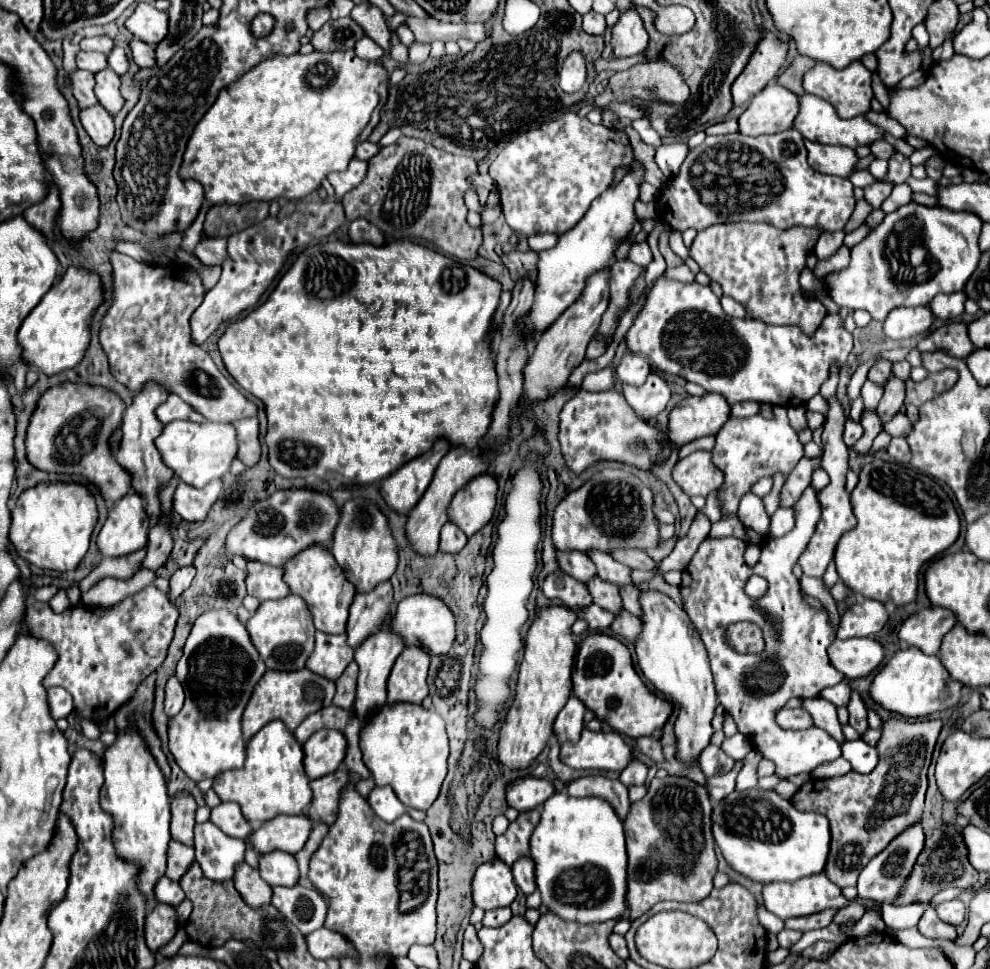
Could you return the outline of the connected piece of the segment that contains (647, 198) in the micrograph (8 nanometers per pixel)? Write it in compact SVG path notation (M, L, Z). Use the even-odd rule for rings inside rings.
M643 182L640 186L640 199L644 203L654 201L659 194L659 189L648 182Z

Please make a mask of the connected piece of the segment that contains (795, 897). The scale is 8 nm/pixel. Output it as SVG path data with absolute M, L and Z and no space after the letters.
M815 874L815 876L807 876L795 882L769 882L763 884L763 900L765 900L765 908L769 912L773 912L775 916L779 916L781 920L787 918L797 918L797 916L809 916L827 908L843 908L847 904L847 900L841 894L841 888L831 884L831 880L825 874Z

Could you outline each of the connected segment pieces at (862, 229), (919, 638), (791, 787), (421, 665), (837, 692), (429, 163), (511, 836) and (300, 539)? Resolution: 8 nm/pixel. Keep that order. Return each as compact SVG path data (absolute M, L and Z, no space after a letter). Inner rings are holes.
M863 224L863 226L859 226L857 230L853 230L853 232L845 234L845 242L843 242L843 244L845 244L847 248L853 248L853 246L855 246L855 244L859 244L867 234L869 234L869 228Z
M923 608L911 614L899 630L903 646L917 646L927 654L939 654L943 636L957 624L957 616L947 608Z
M779 780L779 784L775 784L773 790L775 790L781 798L791 798L799 788L797 788L793 782L789 782L789 780Z
M407 646L399 654L387 682L389 704L395 704L395 702L421 704L421 700L429 694L429 688L425 682L429 660L431 656L419 646Z
M845 678L845 680L841 680L839 684L835 684L833 688L825 688L823 692L819 692L819 696L821 696L821 698L827 698L827 700L833 702L835 706L845 706L847 700L849 700L849 692L851 692L849 680Z
M401 136L395 144L381 146L379 152L371 160L367 160L367 164L369 164L369 170L365 180L341 198L347 220L365 218L371 224L375 224L387 236L387 240L423 238L449 256L463 258L463 260L477 258L477 250L481 246L481 228L473 228L467 224L465 220L467 206L463 202L465 190L471 188L471 184L465 178L477 172L477 162L473 158L453 156L419 138Z
M531 810L531 812L521 812L519 818L515 822L511 822L511 826L507 828L505 834L497 836L495 842L495 850L497 856L505 862L505 864L513 864L519 858L531 858L529 852L529 838L535 830L535 826L539 824L539 810Z
M309 488L279 490L279 492L271 494L265 500L259 500L257 508L251 508L247 512L247 516L229 532L229 536L227 536L227 550L231 554L245 556L247 560L257 560L257 562L271 564L271 566L283 566L297 552L309 548L313 544L323 544L323 542L333 540L337 522L339 522L339 508L337 508L335 500L329 494L315 492L315 490L309 490Z

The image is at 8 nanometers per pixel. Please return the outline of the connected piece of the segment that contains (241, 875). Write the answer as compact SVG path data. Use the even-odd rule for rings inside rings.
M241 862L235 866L233 884L251 908L259 908L259 906L271 902L271 886L267 882L263 882L259 876L259 870L251 868L247 862Z

